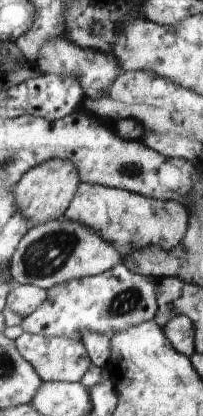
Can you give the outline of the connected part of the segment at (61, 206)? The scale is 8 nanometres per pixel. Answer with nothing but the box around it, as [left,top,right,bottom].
[16,159,81,227]

